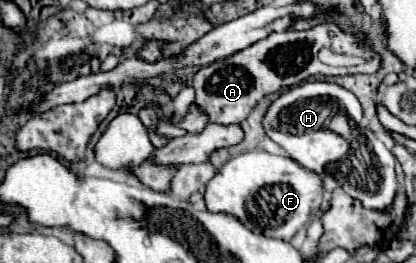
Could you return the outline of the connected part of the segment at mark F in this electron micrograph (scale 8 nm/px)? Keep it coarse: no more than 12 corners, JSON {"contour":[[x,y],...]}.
{"contour":[[251,151],[205,185],[207,211],[289,241],[319,217],[323,183]]}

